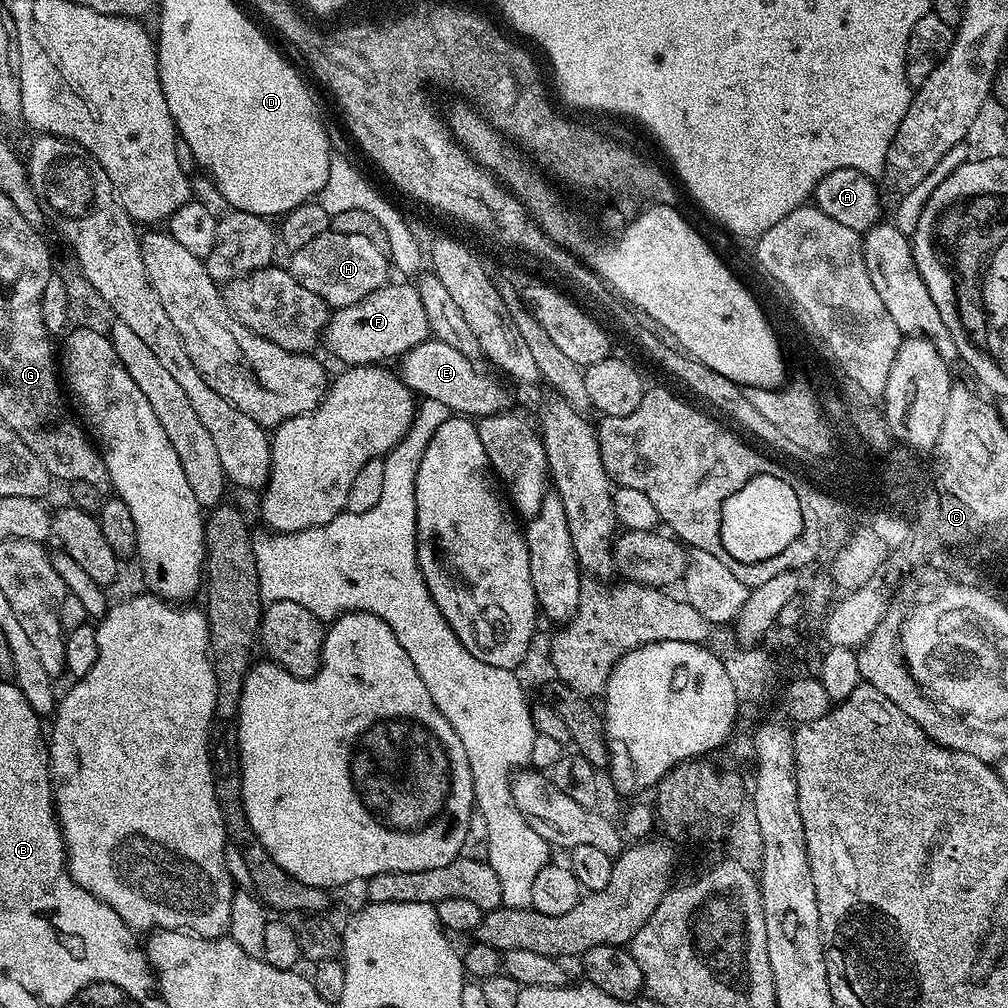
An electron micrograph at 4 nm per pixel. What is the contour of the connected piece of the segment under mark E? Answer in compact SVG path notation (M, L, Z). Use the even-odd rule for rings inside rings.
M429 338L399 357L398 375L417 397L442 402L442 406L446 406L452 414L479 418L509 411L513 407L507 388L509 385L499 384L476 363L473 357L462 354L462 350L454 350L454 346L449 346L447 342Z

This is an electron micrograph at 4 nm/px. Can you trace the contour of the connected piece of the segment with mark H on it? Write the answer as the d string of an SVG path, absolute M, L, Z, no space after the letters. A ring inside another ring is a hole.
M329 230L314 238L314 242L306 242L306 246L295 249L291 256L292 261L286 264L288 271L295 280L302 282L302 286L306 286L306 290L325 300L332 310L362 302L362 298L377 292L390 280L390 260L385 249L374 246L374 242L370 242L370 238L362 238L362 234Z

